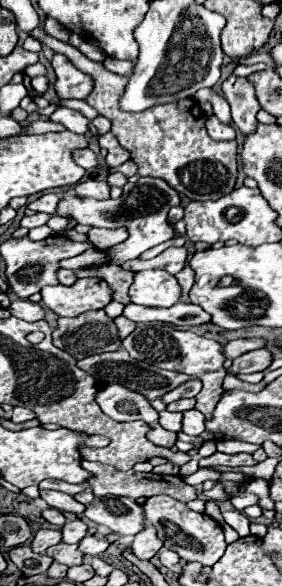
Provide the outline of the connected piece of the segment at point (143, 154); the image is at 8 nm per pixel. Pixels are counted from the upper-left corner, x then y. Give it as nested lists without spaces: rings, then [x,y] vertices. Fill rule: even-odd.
[[[35,29],[29,35],[39,39],[49,49],[53,49],[53,53],[67,55],[77,69],[93,77],[95,87],[85,101],[113,123],[111,133],[131,153],[131,159],[137,163],[139,177],[161,177],[179,195],[185,195],[191,201],[219,199],[235,189],[237,143],[235,141],[215,141],[207,135],[207,129],[205,129],[207,117],[201,113],[197,101],[181,99],[181,101],[149,107],[147,111],[141,111],[141,113],[121,111],[117,97],[121,97],[121,93],[125,91],[125,81],[129,81],[127,77],[107,71],[103,63],[89,61],[81,51],[73,49],[73,45],[57,41],[55,37],[47,35],[43,29]]]

